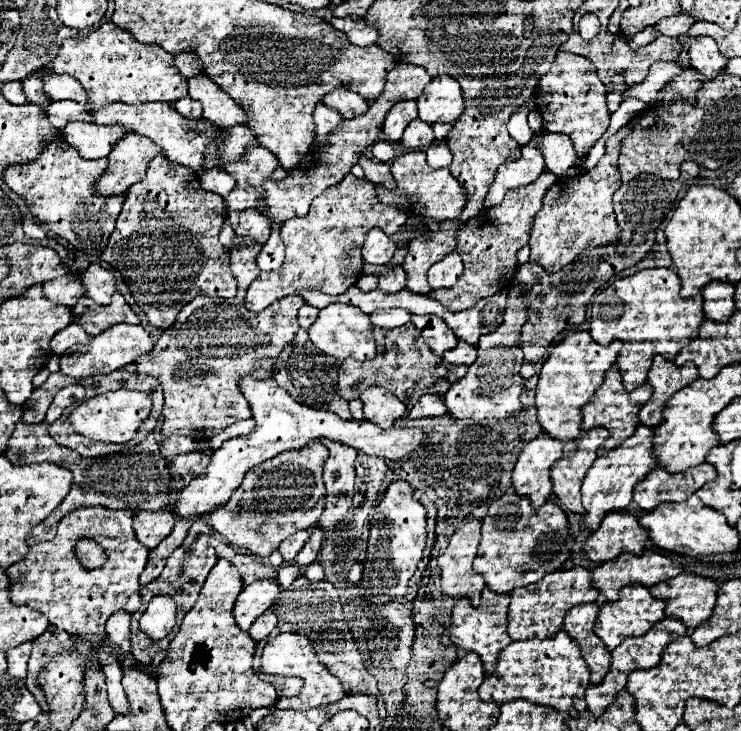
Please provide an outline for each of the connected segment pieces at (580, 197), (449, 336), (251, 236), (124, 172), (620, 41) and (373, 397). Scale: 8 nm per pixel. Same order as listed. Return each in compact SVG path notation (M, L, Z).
M626 124L612 138L606 140L606 154L600 158L596 168L582 172L574 178L558 178L544 196L542 210L534 216L528 244L532 248L530 260L538 262L548 274L558 272L584 250L600 248L620 238L620 226L614 218L612 196L622 186L618 174L618 154L620 138L628 134L628 126L630 124Z
M412 314L412 324L420 330L420 334L426 338L426 344L436 356L442 356L446 350L452 350L458 344L458 338L440 316Z
M250 208L250 210L240 210L240 212L230 212L228 220L236 232L234 244L238 244L240 240L264 242L270 236L270 220L266 214L266 208Z
M126 132L114 146L112 146L112 152L108 154L108 168L104 170L104 174L94 182L94 192L102 198L110 198L110 196L120 196L124 194L132 184L140 182L146 174L146 166L148 162L156 156L156 154L162 154L158 150L156 144L150 142L150 138L144 138L136 132Z
M574 28L572 34L568 36L568 40L560 46L560 50L564 50L564 52L576 52L576 54L580 54L580 56L590 58L590 60L596 64L598 74L600 74L600 80L604 82L604 86L606 86L608 92L614 90L612 78L614 78L616 74L622 74L626 86L630 88L630 86L640 84L640 82L646 80L648 68L650 68L652 62L656 62L656 60L676 60L676 58L680 56L676 38L668 38L668 36L664 36L664 34L658 34L656 40L652 40L648 46L642 46L642 48L638 48L638 50L632 50L630 44L628 44L628 40L626 40L620 32L618 32L618 34L610 34L608 30L602 30L594 40L582 42L582 38L580 38L580 34L578 34L576 28Z
M370 386L364 390L364 394L360 394L360 400L364 402L364 418L378 424L380 428L390 428L394 420L406 412L404 402L400 402L382 386Z

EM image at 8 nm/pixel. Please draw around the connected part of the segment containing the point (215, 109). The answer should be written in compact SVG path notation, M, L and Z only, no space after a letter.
M204 74L188 78L188 94L190 98L202 102L204 106L202 116L216 122L218 126L228 128L240 122L248 122L248 112Z

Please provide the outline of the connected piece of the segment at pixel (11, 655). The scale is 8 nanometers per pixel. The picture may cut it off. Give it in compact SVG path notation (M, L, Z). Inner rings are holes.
M24 642L22 646L16 646L16 648L6 652L6 656L8 656L8 672L12 676L26 678L26 666L28 666L30 650L32 650L32 642Z

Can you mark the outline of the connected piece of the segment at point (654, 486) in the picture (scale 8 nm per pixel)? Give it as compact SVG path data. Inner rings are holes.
M708 462L688 468L686 472L672 474L662 468L654 468L634 490L634 502L642 510L652 510L660 502L684 502L700 486L716 478L716 468Z

